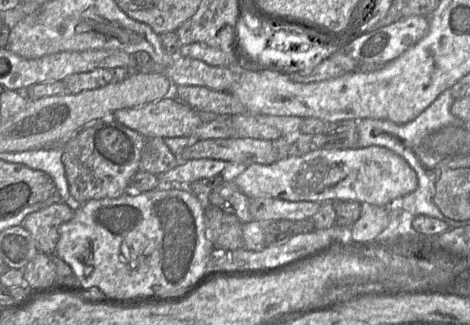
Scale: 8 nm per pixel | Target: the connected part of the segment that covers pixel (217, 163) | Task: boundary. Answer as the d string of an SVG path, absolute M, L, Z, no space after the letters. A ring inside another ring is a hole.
M194 159L180 161L172 170L157 175L159 181L169 181L172 184L189 185L192 182L220 175L230 162L214 159Z

